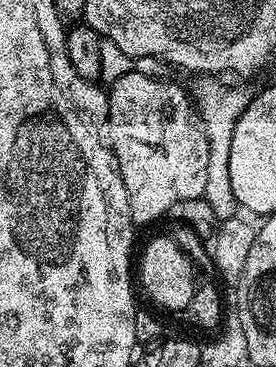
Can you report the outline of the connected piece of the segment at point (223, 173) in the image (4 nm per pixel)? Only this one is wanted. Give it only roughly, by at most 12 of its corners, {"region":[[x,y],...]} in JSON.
{"region":[[217,77],[195,103],[209,142],[204,199],[218,220],[238,210],[231,193],[231,133],[250,101]]}

